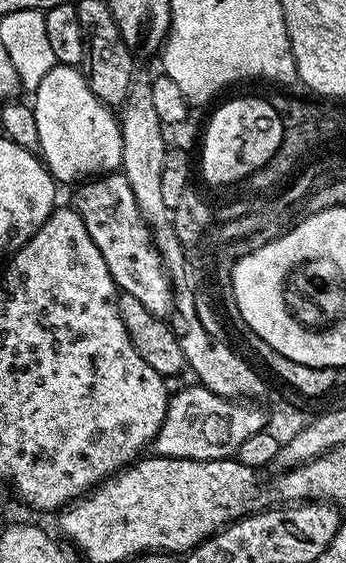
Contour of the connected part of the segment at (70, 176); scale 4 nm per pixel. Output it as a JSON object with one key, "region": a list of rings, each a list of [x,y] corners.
{"region":[[[54,66],[34,90],[39,154],[57,184],[79,184],[121,170],[122,133],[117,116],[90,89],[83,70]]]}

